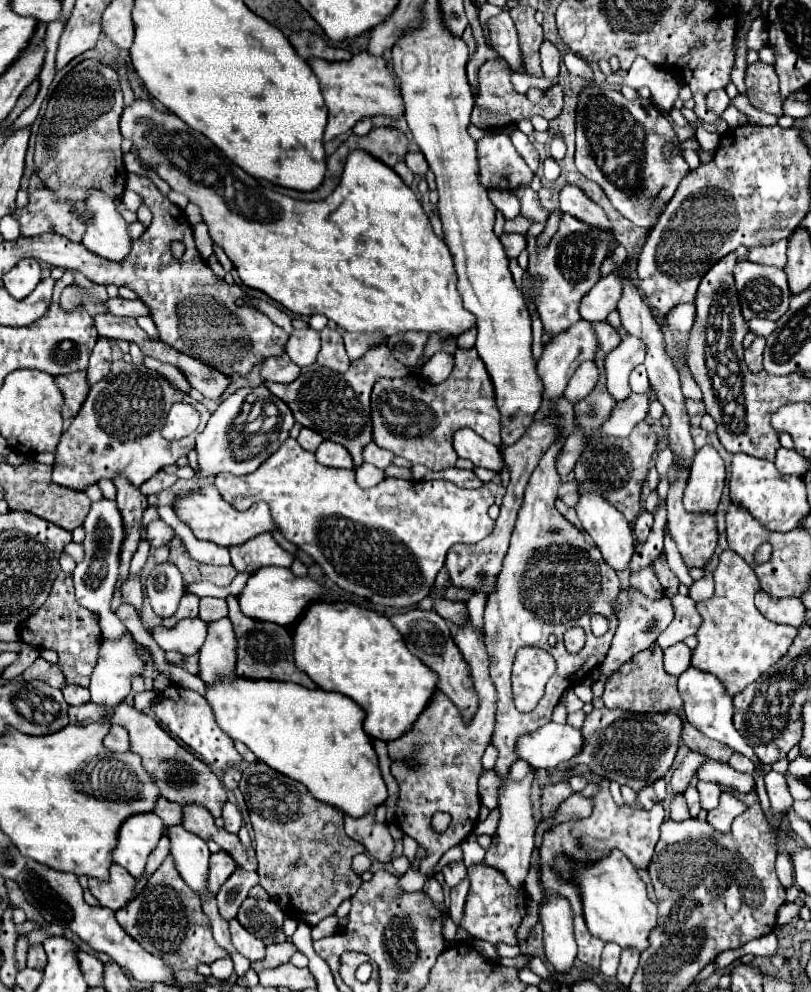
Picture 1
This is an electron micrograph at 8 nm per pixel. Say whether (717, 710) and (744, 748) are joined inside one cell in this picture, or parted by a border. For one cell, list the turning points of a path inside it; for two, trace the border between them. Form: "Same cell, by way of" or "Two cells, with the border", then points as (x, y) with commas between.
Same cell, by way of (728, 730)

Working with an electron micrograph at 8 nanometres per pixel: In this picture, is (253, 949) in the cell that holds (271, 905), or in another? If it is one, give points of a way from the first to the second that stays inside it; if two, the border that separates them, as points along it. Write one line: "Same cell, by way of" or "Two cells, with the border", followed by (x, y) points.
Two cells, with the border (236, 919), (247, 932), (262, 940), (266, 945)

